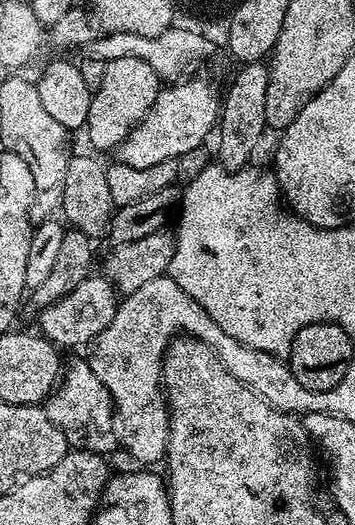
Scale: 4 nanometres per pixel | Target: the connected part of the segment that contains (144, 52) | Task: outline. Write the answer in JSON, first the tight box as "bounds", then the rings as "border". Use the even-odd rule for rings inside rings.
{"bounds":[89,26,215,82],"border":[[[173,26],[165,30],[165,34],[157,34],[153,38],[144,38],[142,34],[125,34],[124,32],[108,32],[100,35],[89,46],[90,55],[98,60],[108,61],[113,58],[141,58],[159,75],[160,81],[178,82],[196,75],[195,72],[211,55],[215,48],[199,32],[191,28]]]}

